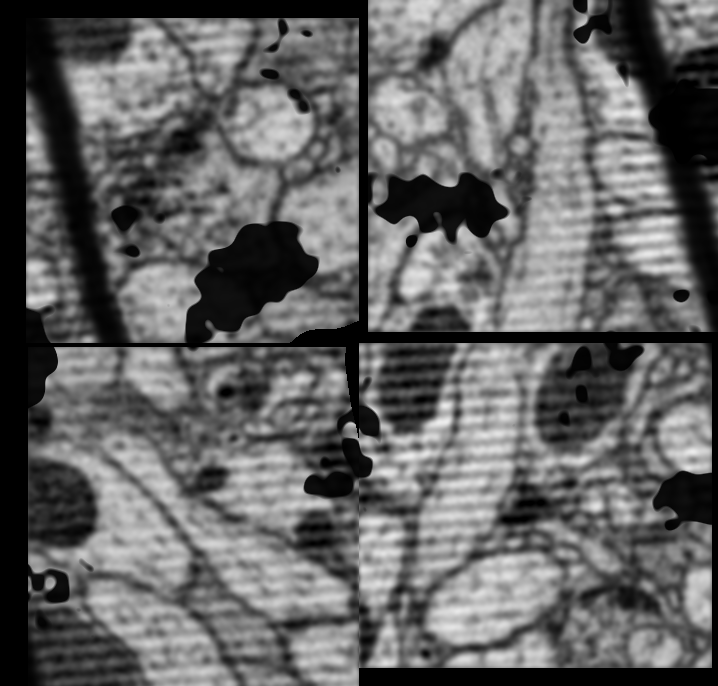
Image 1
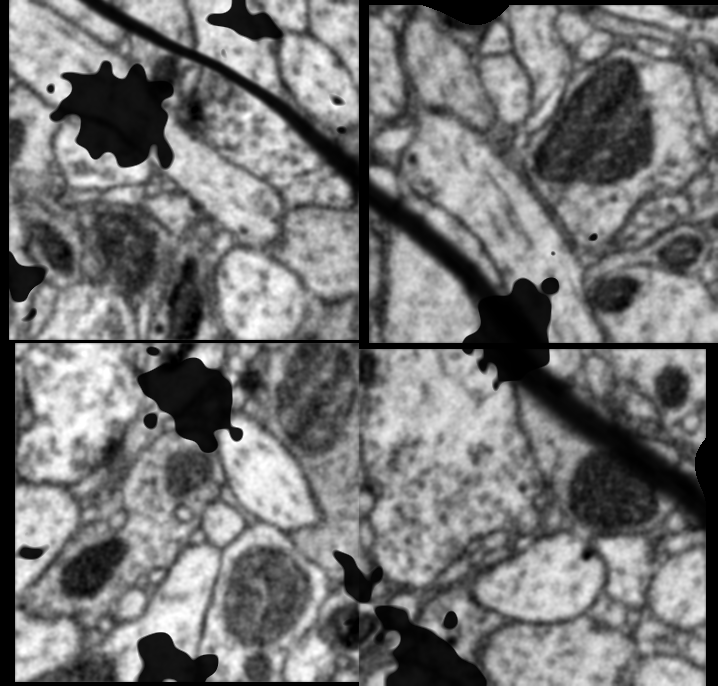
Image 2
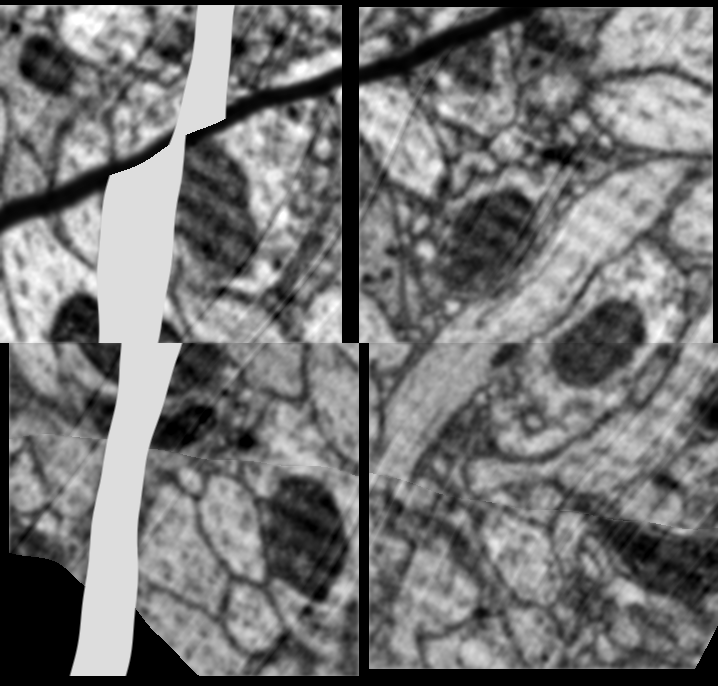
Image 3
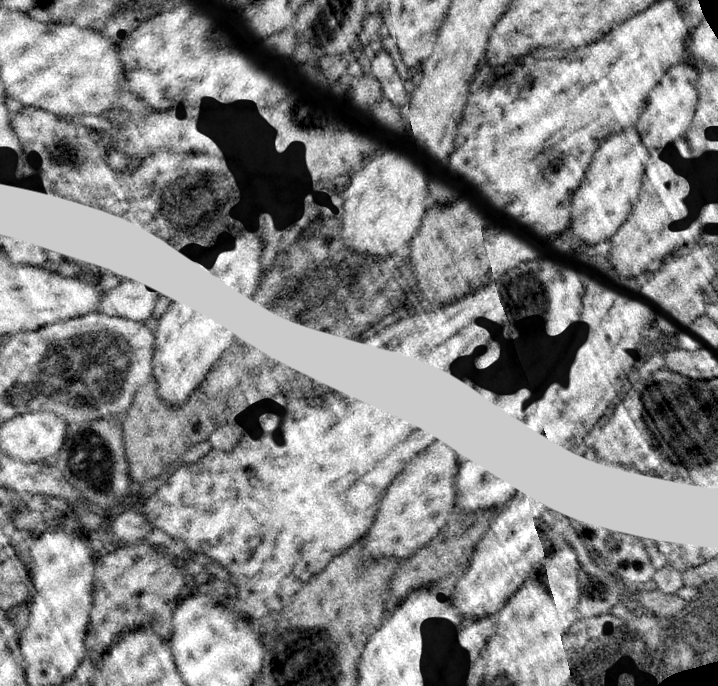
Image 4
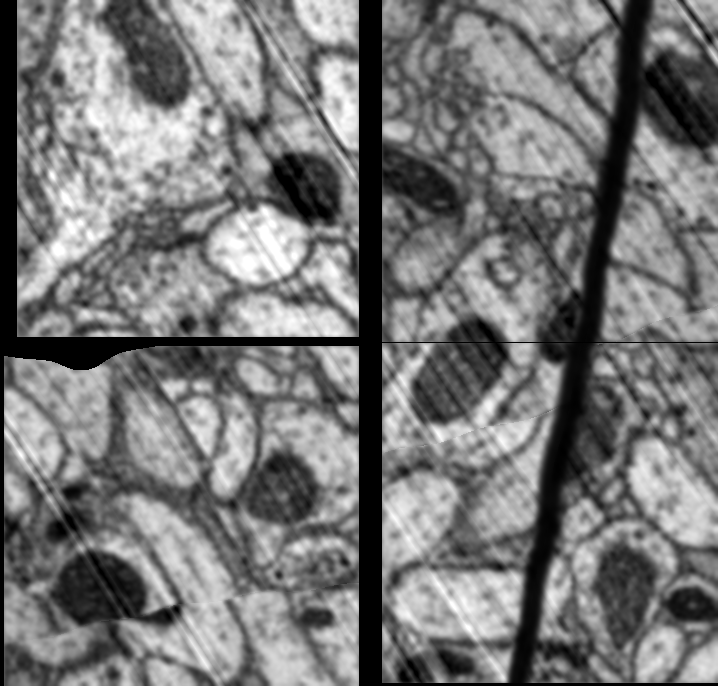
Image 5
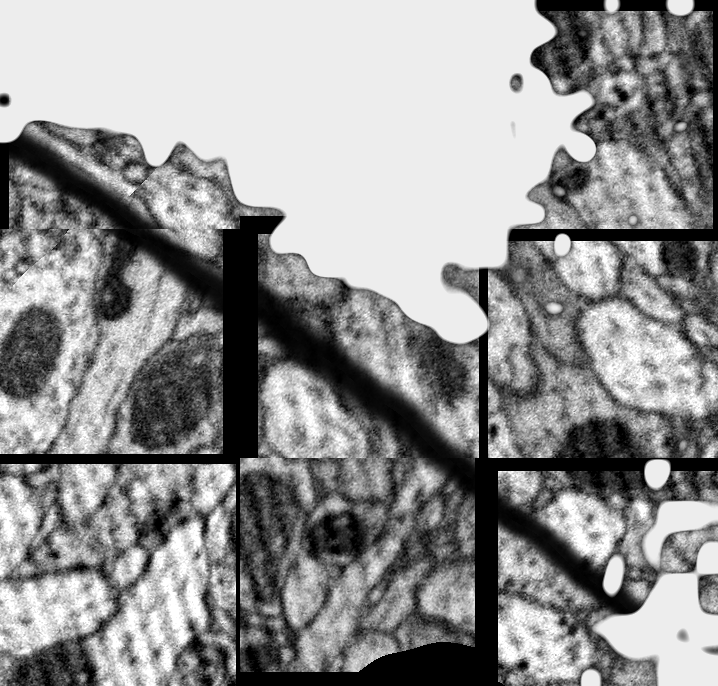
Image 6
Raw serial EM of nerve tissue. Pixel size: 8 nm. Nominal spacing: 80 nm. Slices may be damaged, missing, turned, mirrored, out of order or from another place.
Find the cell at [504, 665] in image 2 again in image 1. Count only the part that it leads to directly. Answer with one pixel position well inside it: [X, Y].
[340, 217]

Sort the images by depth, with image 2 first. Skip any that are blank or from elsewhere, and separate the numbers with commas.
2, 4, 6, 5, 3, 1

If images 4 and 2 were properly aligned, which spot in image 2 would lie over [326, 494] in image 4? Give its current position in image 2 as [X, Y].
[464, 413]

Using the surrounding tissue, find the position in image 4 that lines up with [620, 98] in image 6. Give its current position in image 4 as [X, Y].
[630, 560]

